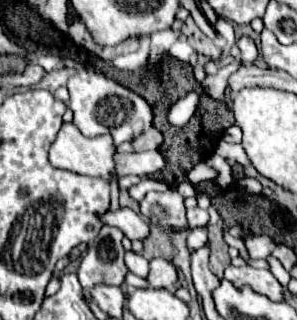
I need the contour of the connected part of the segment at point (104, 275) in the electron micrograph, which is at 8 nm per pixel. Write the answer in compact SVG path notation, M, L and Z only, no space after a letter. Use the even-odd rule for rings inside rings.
M104 225L98 237L88 245L78 267L78 279L84 289L92 289L94 285L124 285L128 267L124 263L126 251L122 247L122 237L118 227Z

